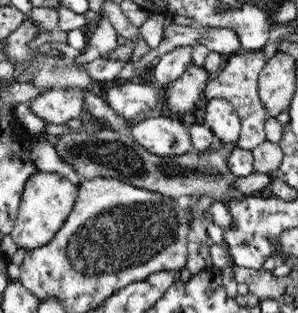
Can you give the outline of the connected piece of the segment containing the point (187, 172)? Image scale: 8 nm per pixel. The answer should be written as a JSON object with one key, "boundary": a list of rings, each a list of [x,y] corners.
{"boundary":[[[108,127],[95,132],[81,130],[59,136],[54,147],[58,157],[86,180],[94,177],[117,179],[128,185],[170,197],[174,201],[182,195],[189,198],[208,195],[214,202],[225,204],[230,200],[241,200],[248,196],[235,189],[238,175],[232,173],[227,165],[228,155],[235,149],[235,143],[226,143],[220,149],[203,155],[191,152],[180,156],[162,157],[146,151],[132,135],[116,132]]]}

